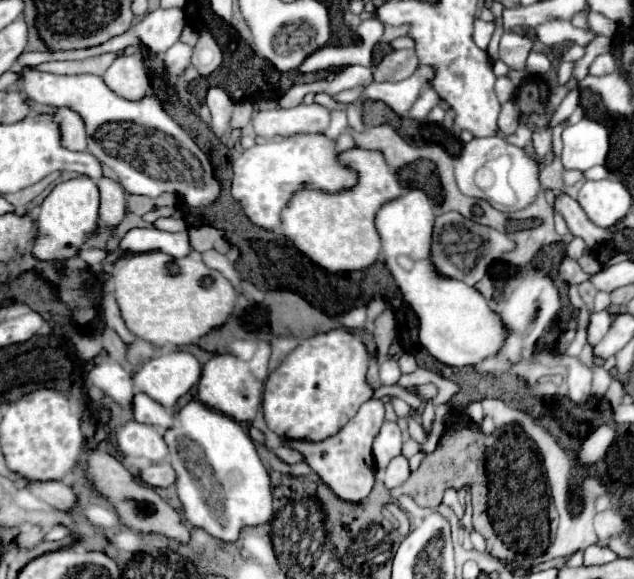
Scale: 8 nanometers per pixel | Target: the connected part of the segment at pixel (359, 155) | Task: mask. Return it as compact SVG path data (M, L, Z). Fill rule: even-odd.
M353 147L341 151L337 161L357 175L357 183L339 193L327 193L319 189L299 189L281 211L281 235L293 241L293 245L313 259L323 269L337 271L359 271L373 265L381 251L381 241L375 229L375 213L381 203L401 195L401 185L395 171L385 163L381 151Z

